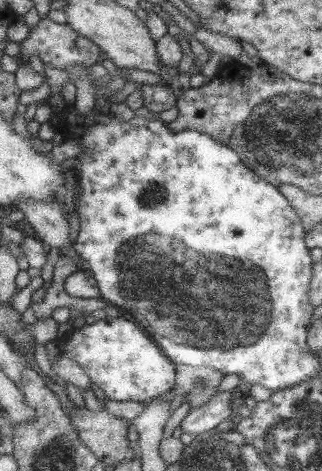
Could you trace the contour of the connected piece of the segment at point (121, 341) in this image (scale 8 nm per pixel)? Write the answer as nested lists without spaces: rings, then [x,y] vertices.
[[[123,318],[99,319],[95,323],[73,329],[59,346],[60,356],[70,357],[85,372],[90,383],[103,390],[103,395],[113,401],[141,402],[143,406],[153,400],[171,401],[176,389],[173,387],[172,360],[161,355],[159,347],[135,325]]]

